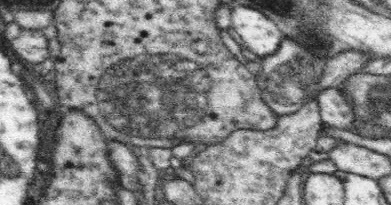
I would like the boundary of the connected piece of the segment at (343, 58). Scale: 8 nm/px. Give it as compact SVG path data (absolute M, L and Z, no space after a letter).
M342 51L340 54L326 59L328 64L324 75L313 84L318 90L322 90L322 88L340 89L348 77L358 71L364 71L373 60L370 55L364 54L364 51Z

